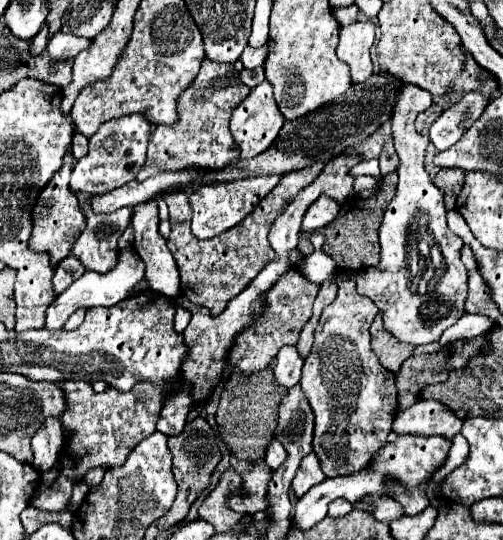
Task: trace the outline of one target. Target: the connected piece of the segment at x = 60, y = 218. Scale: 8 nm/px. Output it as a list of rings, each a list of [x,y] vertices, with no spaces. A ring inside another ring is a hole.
[[[67,152],[67,158],[63,160],[63,168],[55,172],[53,180],[49,182],[49,186],[45,186],[45,190],[41,192],[41,196],[37,198],[37,204],[33,208],[35,226],[33,226],[33,234],[31,234],[31,248],[39,250],[39,252],[47,252],[51,256],[53,266],[57,266],[63,258],[67,258],[71,254],[77,236],[85,228],[85,216],[81,212],[79,200],[75,194],[71,194],[67,190],[67,182],[71,178],[71,166],[73,166],[73,156],[71,156],[71,152]]]

